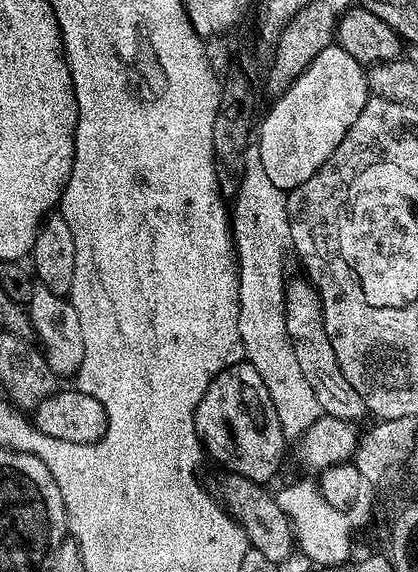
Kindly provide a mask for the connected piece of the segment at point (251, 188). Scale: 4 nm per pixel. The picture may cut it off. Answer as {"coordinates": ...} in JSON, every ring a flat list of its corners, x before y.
{"coordinates":[[248,164,243,175,239,193,231,207,231,230,233,245,237,255,237,276,239,277,239,333,243,341,245,359,263,377,263,385,267,385,267,393,271,393,271,401,275,405,275,413,279,417,279,425,283,429,286,440,300,440,311,425,320,419,323,412,319,405,319,397,311,385,307,385,307,377,303,377,303,369,299,369,299,360,295,358,295,349,291,345,291,337,287,333,286,297,287,259,285,251,292,250,290,241,290,223,287,213,288,194,268,180,267,173,256,164]]}

